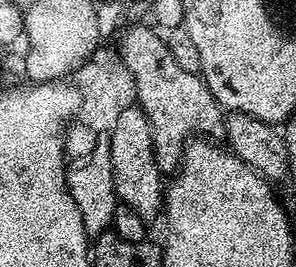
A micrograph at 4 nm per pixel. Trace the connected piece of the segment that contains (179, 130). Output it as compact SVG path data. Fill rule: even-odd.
M139 23L125 28L118 37L118 40L120 39L118 52L120 60L123 61L134 79L135 104L144 112L150 123L154 159L158 163L161 174L172 175L180 167L180 159L184 156L185 145L197 135L207 135L212 139L224 137L224 117L221 106L217 105L214 95L210 91L210 87L206 87L203 77L199 73L182 71L182 67L178 67L178 63L174 63L174 55L170 55L167 40L155 28L147 29L146 26L147 24Z

